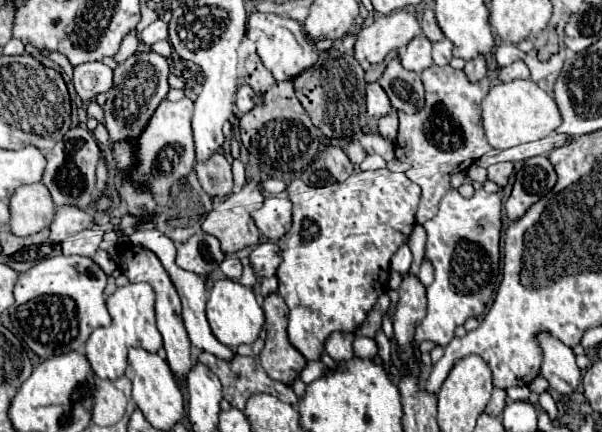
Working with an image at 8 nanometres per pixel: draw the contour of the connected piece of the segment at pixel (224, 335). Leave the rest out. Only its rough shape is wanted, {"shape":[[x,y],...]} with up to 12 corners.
{"shape":[[216,281],[206,303],[214,337],[254,343],[264,311],[254,291]]}

